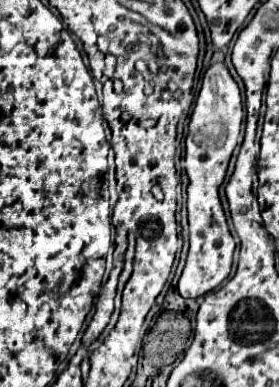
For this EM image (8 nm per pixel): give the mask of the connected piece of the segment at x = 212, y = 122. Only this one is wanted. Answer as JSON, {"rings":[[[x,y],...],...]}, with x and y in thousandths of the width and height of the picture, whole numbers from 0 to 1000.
{"rings":[[[803,163],[746,173],[724,204],[724,230],[681,302],[681,344],[667,354],[667,447],[674,447],[674,576],[681,576],[681,649],[667,690],[638,726],[652,767],[717,767],[774,747],[832,700],[846,628],[824,607],[810,556],[789,525],[781,488],[803,473],[810,437],[839,380],[853,375],[867,318],[860,230]]]}

